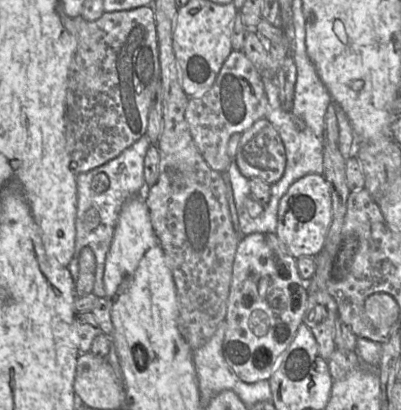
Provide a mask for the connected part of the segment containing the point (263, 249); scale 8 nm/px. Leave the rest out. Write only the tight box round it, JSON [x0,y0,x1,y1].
[222,233,307,383]

